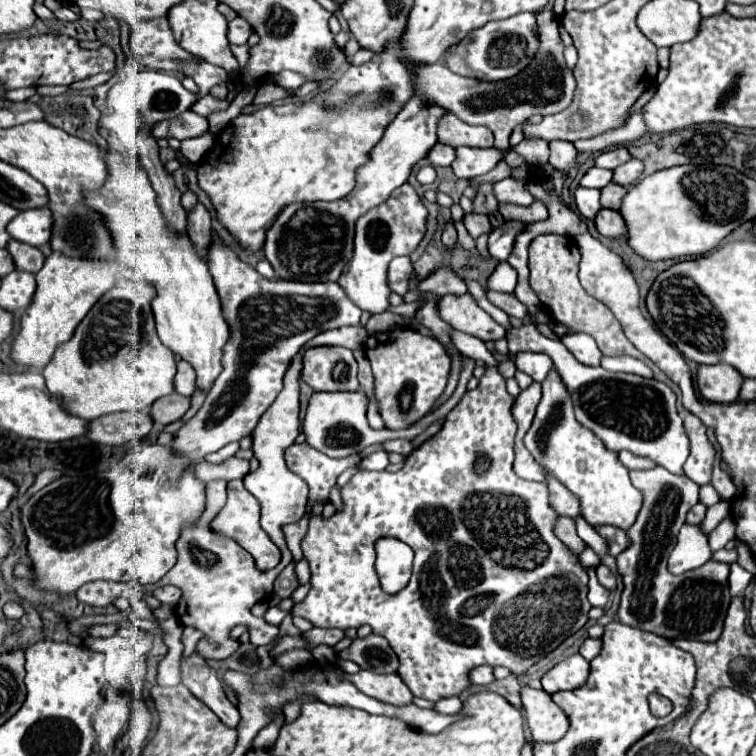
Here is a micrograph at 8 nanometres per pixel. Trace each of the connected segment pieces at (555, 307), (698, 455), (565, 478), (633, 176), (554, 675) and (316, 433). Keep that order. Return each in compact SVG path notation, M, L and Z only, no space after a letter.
M540 235L530 243L530 287L538 295L542 307L546 307L550 315L554 315L554 321L566 325L570 331L574 331L574 333L584 331L584 333L592 335L604 355L630 355L630 357L646 361L652 367L654 377L664 381L666 385L670 385L680 399L680 389L626 339L626 335L624 335L618 319L612 315L612 311L604 303L600 303L598 299L590 297L584 291L584 287L578 281L580 253L578 253L576 245L572 249L572 243L576 243L576 241L566 235Z
M678 403L678 413L684 421L684 427L690 437L690 445L692 445L690 457L684 465L686 477L690 477L698 485L706 485L706 483L710 483L712 463L716 457L716 451L706 437L706 425L696 415L692 415L688 409L684 409L680 403Z
M550 369L548 377L542 381L542 399L524 443L534 459L580 499L580 515L590 525L620 521L620 529L630 529L642 507L642 491L632 485L628 469L618 461L618 453L606 449L588 427L576 421L570 393L556 369Z
M630 159L628 163L614 169L614 183L624 185L624 187L632 187L640 179L642 171L644 171L644 163L640 159Z
M580 653L566 657L558 665L554 665L544 677L542 677L542 687L546 693L554 695L558 691L566 689L576 689L586 683L590 675L590 661L586 661Z
M466 357L458 385L452 396L435 412L426 415L414 425L397 431L389 429L374 430L368 425L368 419L366 419L368 397L366 397L362 391L358 391L358 393L314 393L314 395L310 397L310 405L308 405L308 411L306 411L306 417L304 417L304 425L302 425L304 435L306 435L306 441L308 441L314 449L326 453L328 457L348 457L348 455L360 453L360 451L362 451L364 447L368 447L368 445L382 443L390 439L401 438L411 441L430 424L438 419L445 418L458 404L467 391L466 386L469 379L473 376L474 369L475 360Z

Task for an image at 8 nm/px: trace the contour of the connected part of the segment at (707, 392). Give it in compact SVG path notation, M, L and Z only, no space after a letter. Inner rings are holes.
M704 365L698 369L698 389L706 401L734 403L744 377L732 365Z

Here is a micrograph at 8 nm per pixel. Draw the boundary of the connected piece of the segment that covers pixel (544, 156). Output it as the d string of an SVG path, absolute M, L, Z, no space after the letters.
M522 141L514 147L518 155L522 155L530 165L546 165L548 163L548 143L546 141Z

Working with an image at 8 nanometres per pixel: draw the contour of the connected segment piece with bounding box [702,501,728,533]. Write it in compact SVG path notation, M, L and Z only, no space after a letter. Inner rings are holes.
M718 501L716 505L708 507L706 519L702 521L702 529L706 529L706 533L710 533L726 515L728 515L728 503L726 501Z

